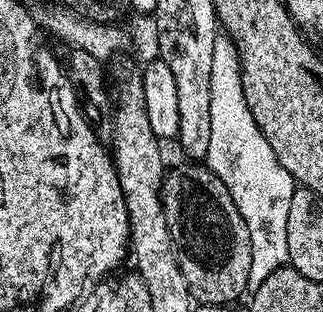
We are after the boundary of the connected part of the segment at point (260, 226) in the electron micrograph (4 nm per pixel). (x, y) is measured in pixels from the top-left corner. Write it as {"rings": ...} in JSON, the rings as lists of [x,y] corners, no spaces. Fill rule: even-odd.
{"rings":[[[227,51],[213,53],[212,65],[212,97],[210,98],[210,124],[212,133],[209,136],[209,149],[205,158],[206,166],[228,187],[233,202],[241,211],[249,227],[252,237],[252,269],[249,271],[248,288],[260,287],[269,276],[287,263],[287,226],[289,225],[289,201],[293,201],[293,193],[297,186],[295,178],[277,161],[277,153],[273,153],[273,145],[263,136],[263,128],[257,125],[249,105],[245,101],[241,75],[235,75],[235,59],[227,55]]]}

